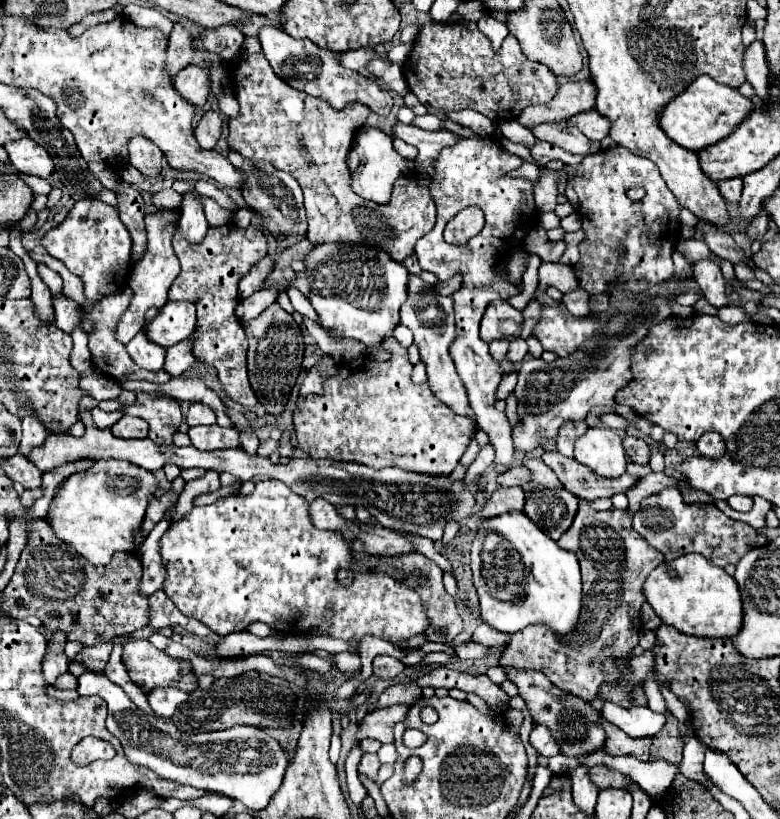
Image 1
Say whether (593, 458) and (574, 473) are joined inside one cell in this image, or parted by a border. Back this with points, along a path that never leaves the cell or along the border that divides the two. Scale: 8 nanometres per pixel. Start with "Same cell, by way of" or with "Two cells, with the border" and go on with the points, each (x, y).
Two cells, with the border (574, 458), (580, 464), (587, 466), (587, 469), (604, 478), (618, 478), (618, 476), (626, 473)

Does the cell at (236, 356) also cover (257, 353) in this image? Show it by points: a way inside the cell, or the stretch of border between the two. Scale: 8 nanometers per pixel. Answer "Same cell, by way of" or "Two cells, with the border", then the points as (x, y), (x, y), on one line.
Two cells, with the border (243, 323), (249, 342), (247, 373), (252, 390), (255, 392), (259, 403)

